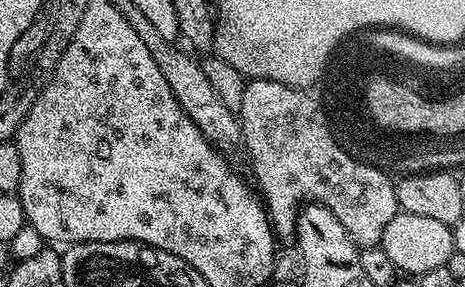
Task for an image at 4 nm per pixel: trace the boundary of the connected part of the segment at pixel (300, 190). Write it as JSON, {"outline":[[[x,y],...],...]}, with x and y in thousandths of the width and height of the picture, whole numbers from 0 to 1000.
{"outline":[[[535,275],[520,321],[520,369],[512,394],[516,425],[516,467],[523,512],[533,512],[533,544],[542,554],[542,592],[551,606],[551,627],[559,638],[557,672],[576,728],[576,756],[585,774],[587,805],[604,840],[626,840],[637,819],[637,756],[641,728],[656,704],[701,718],[744,787],[753,829],[774,864],[806,864],[815,854],[830,787],[839,787],[839,760],[847,760],[860,735],[860,707],[852,686],[852,659],[834,652],[813,599],[798,585],[778,585],[772,571],[759,571],[748,547],[731,530],[705,474],[703,449],[680,432],[680,474],[662,481],[632,481],[624,460],[624,439],[632,432],[624,411],[615,411],[615,390],[606,376],[606,307],[587,279]]]}

